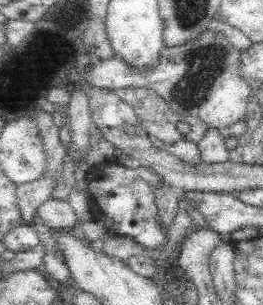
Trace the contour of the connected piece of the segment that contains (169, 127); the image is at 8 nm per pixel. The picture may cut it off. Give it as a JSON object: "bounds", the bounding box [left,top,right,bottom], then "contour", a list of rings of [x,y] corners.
{"bounds":[116,87,206,145],"contour":[[[126,87],[116,89],[117,97],[130,105],[148,133],[164,145],[170,145],[181,138],[178,123],[188,123],[190,131],[184,138],[198,144],[206,135],[206,126],[196,117],[179,114],[170,109],[169,104],[153,90]]]}

